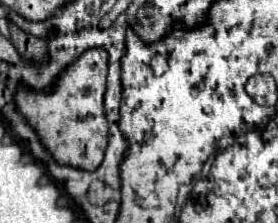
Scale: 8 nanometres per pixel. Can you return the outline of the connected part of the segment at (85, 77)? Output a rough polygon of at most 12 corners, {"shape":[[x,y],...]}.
{"shape":[[87,49],[51,93],[17,111],[61,165],[95,171],[107,149],[109,55]]}

